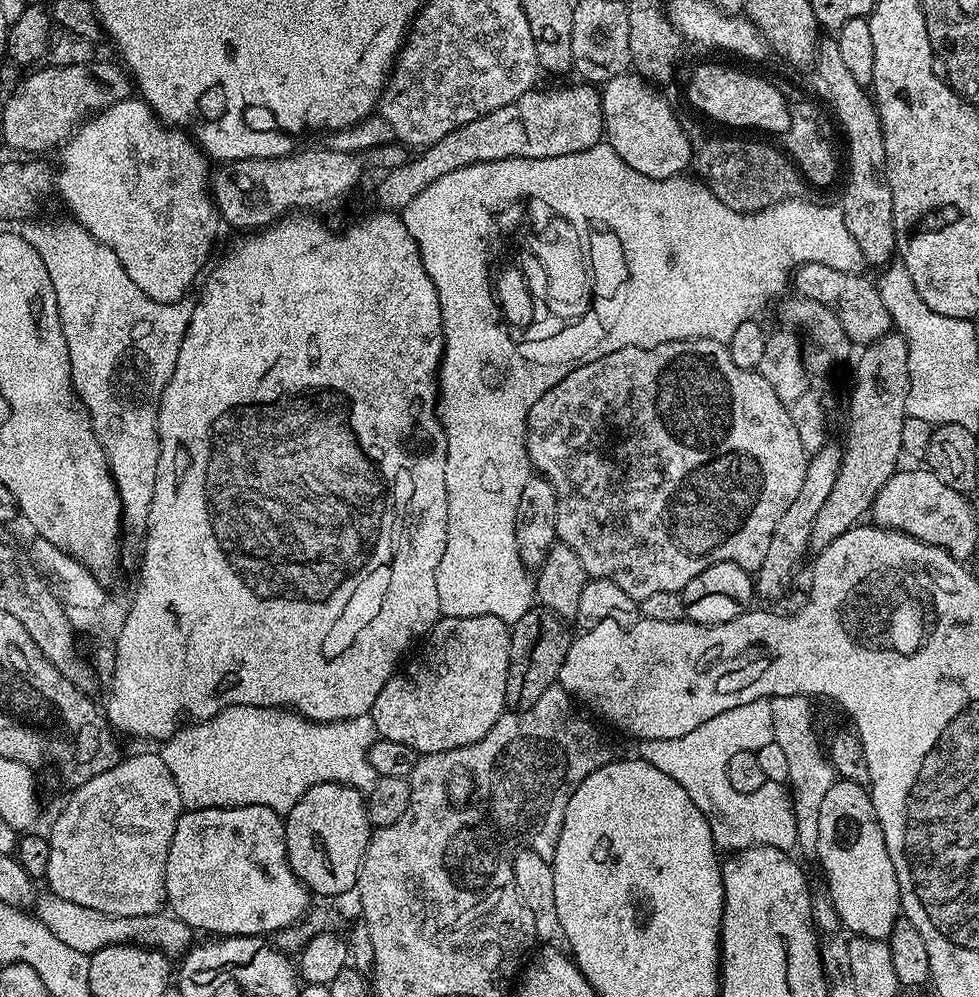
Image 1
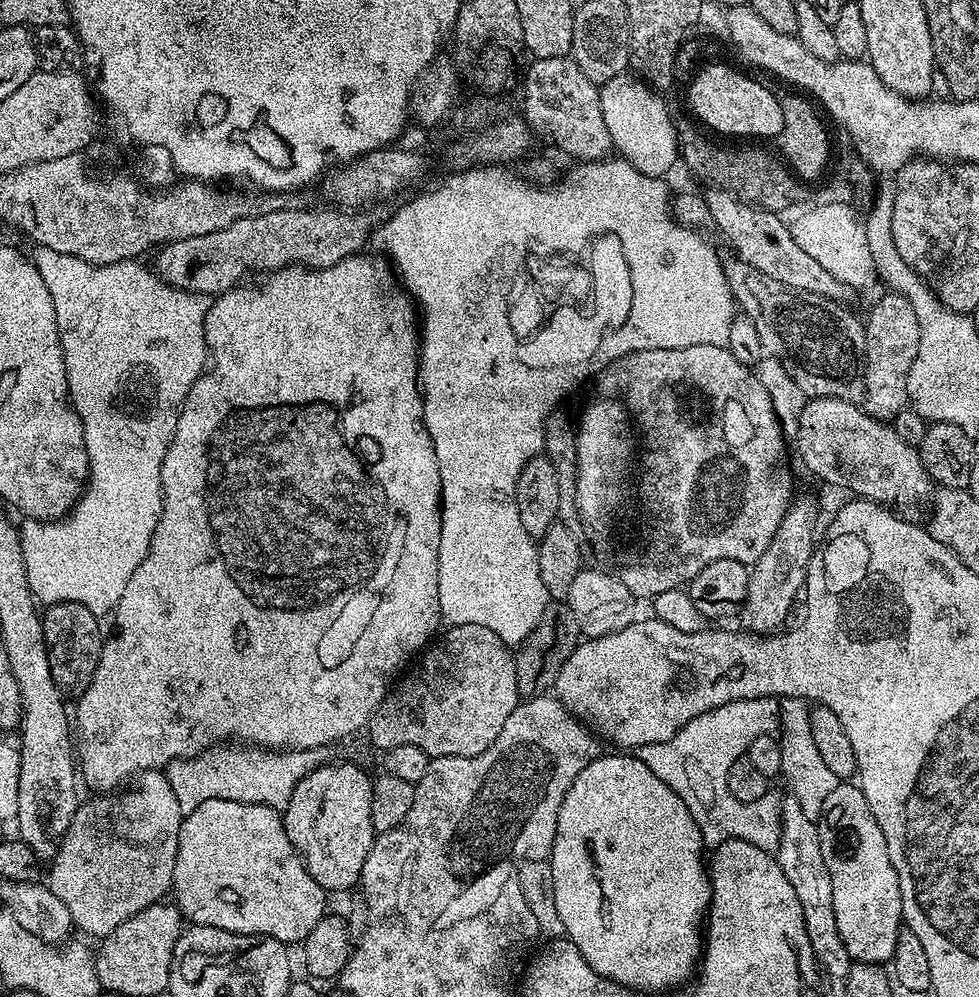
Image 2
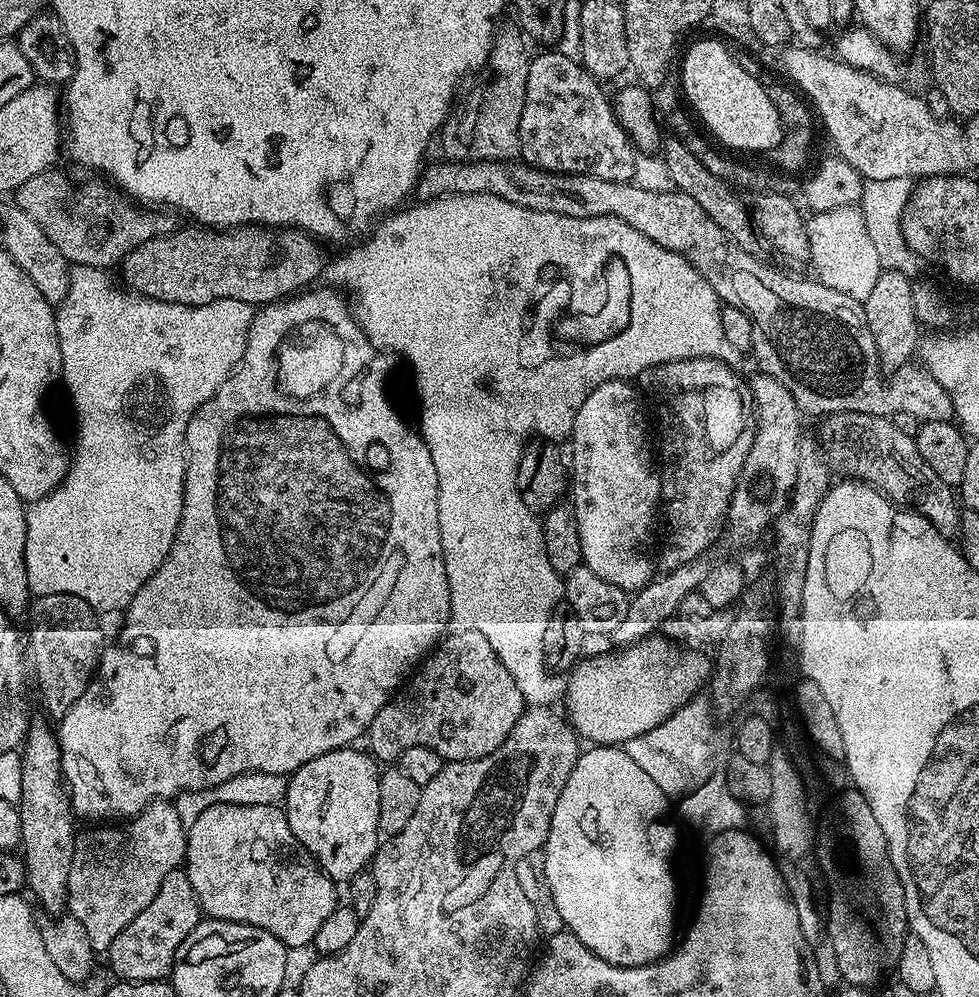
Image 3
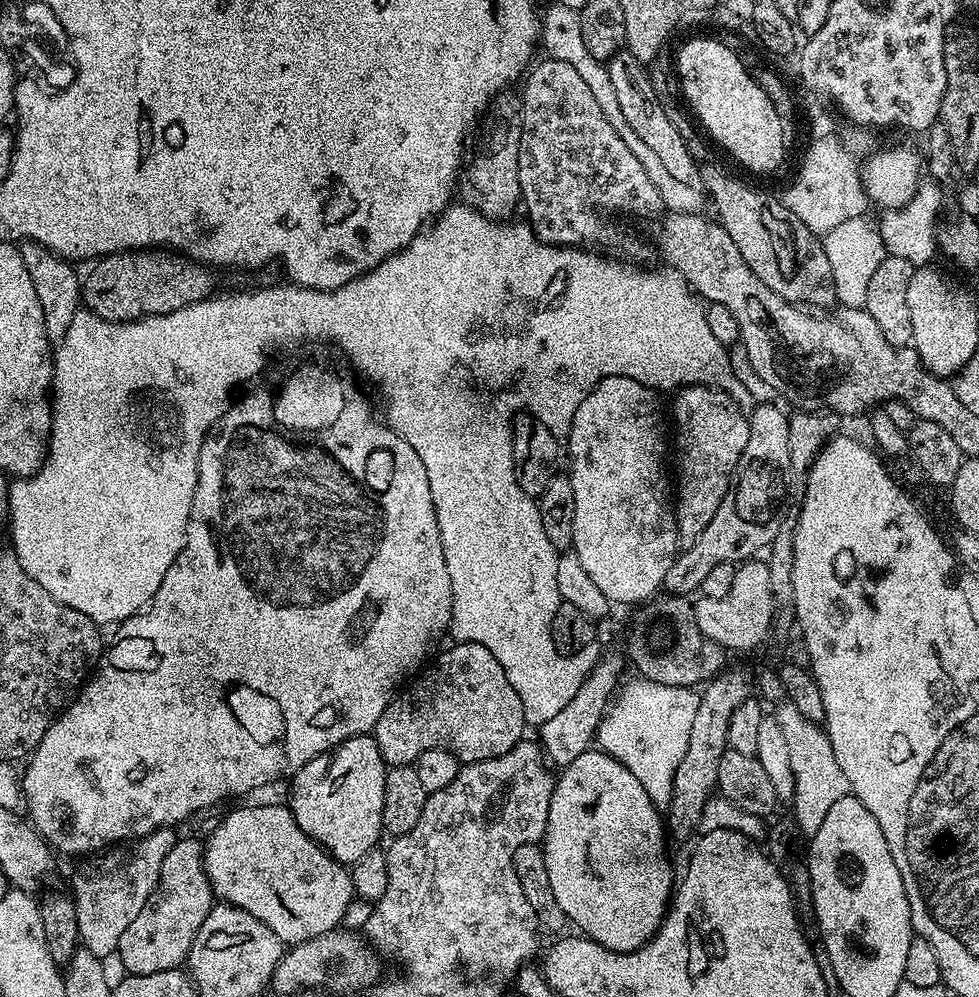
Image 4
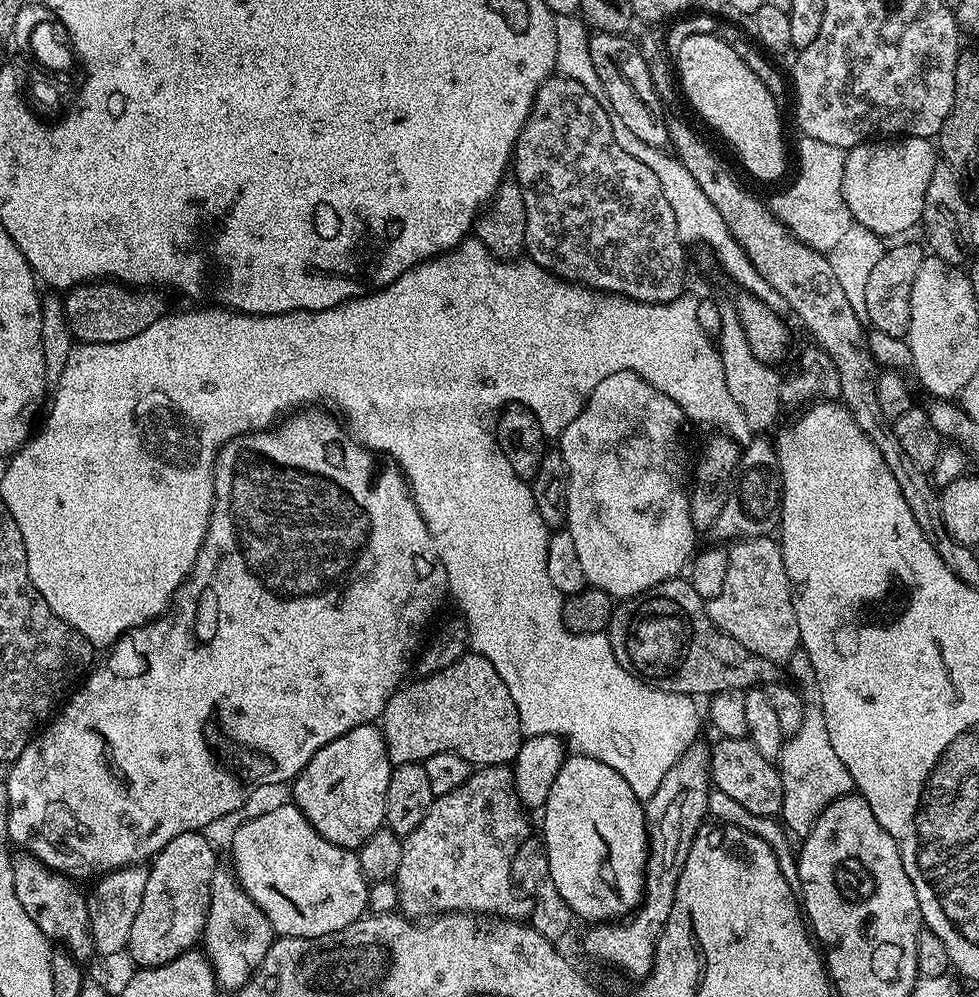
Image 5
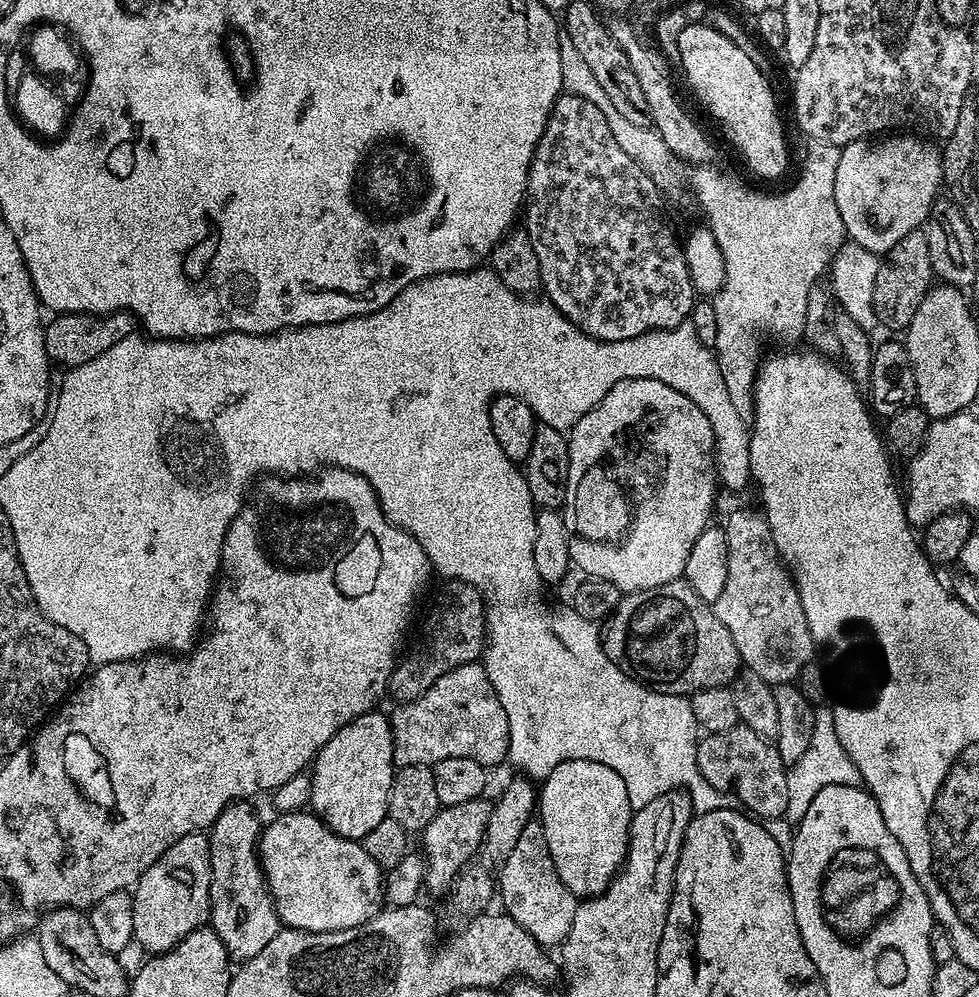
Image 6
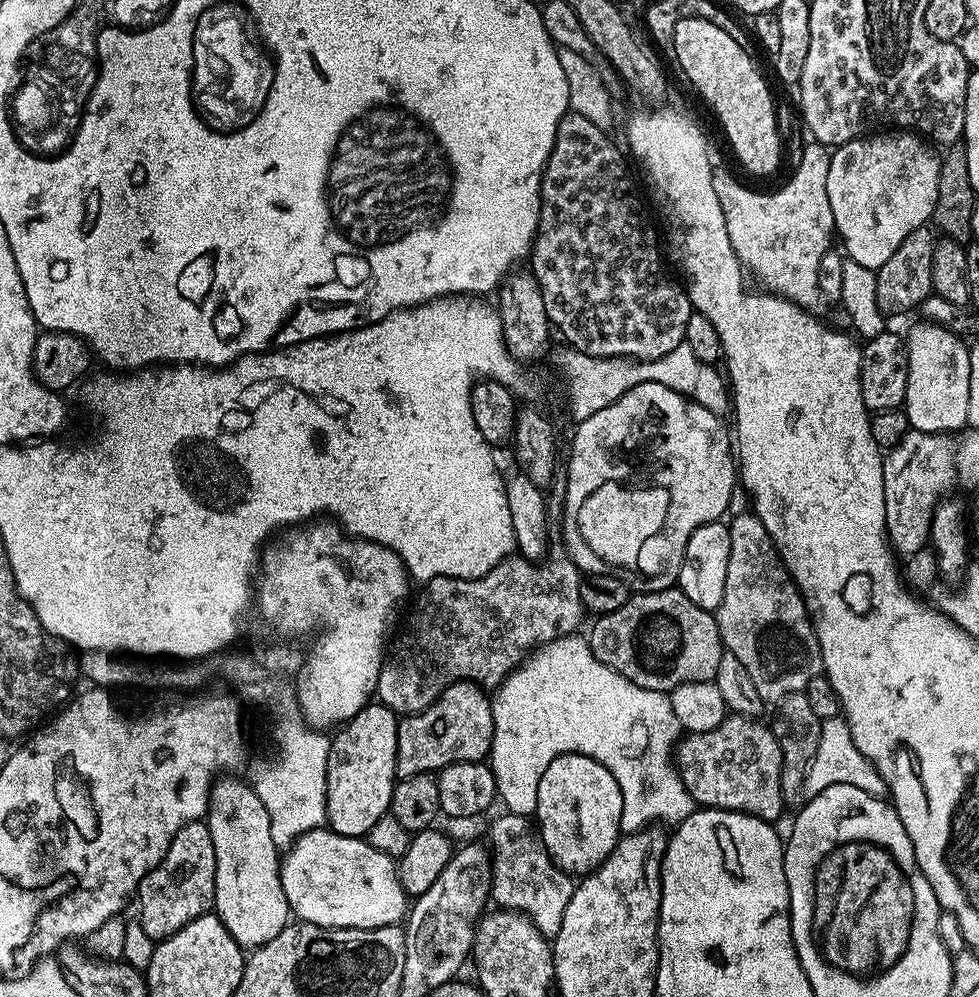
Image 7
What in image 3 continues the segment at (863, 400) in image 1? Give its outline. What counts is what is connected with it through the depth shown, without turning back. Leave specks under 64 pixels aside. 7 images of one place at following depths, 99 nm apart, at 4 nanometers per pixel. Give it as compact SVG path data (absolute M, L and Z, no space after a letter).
M881 271L878 282L874 282L869 296L862 302L866 326L870 326L870 334L874 334L876 353L883 367L888 370L904 367L917 355L920 346L922 325L917 320L914 310L913 287L913 281L907 276L897 272Z

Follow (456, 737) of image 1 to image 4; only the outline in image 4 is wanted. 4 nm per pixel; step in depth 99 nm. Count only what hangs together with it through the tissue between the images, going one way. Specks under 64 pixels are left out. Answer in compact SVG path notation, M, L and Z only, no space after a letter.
M456 642L451 646L436 664L423 669L424 677L409 692L393 696L378 718L374 735L385 765L415 765L422 750L439 748L450 750L464 764L473 764L498 758L525 739L522 698L510 686L498 658L481 644Z

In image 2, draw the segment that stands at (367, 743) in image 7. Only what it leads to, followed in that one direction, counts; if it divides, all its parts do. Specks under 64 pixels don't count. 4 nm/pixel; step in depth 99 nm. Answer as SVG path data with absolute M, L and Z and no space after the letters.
M325 762L294 786L290 802L282 810L290 842L308 865L308 872L329 893L356 888L362 866L374 839L371 824L373 777L356 764Z

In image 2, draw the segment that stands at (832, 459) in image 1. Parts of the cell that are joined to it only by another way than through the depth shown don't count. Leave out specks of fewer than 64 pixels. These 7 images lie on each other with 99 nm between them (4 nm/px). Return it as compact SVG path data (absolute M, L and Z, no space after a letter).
M808 496L789 503L782 522L778 522L778 530L774 530L770 546L766 546L762 558L751 565L748 573L746 598L738 613L738 621L745 633L766 637L779 633L785 627L783 624L792 612L792 603L795 600L797 603L804 579L808 577L808 568L812 565L812 539L816 536L816 519L819 516L819 506Z

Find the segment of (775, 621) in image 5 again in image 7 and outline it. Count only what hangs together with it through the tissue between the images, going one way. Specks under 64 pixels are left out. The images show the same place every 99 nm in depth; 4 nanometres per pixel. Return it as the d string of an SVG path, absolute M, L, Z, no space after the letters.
M749 510L731 517L728 529L730 563L726 565L726 590L714 613L720 639L724 641L725 649L732 652L742 666L746 666L746 674L750 674L760 697L766 702L779 702L785 696L804 692L810 680L824 671L816 627L812 625L808 607L804 605L801 589L797 588L796 581L780 561L779 551L755 511Z

